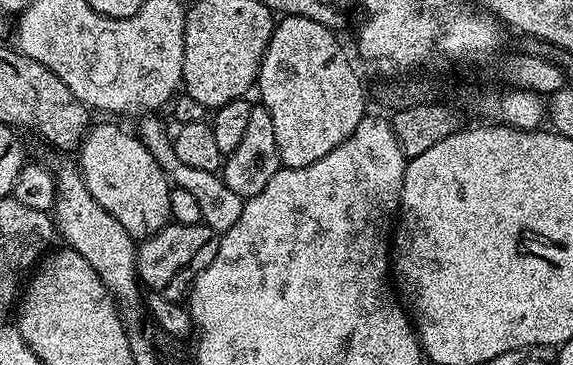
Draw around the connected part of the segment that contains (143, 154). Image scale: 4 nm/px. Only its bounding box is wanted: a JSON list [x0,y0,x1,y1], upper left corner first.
[77,124,172,239]

